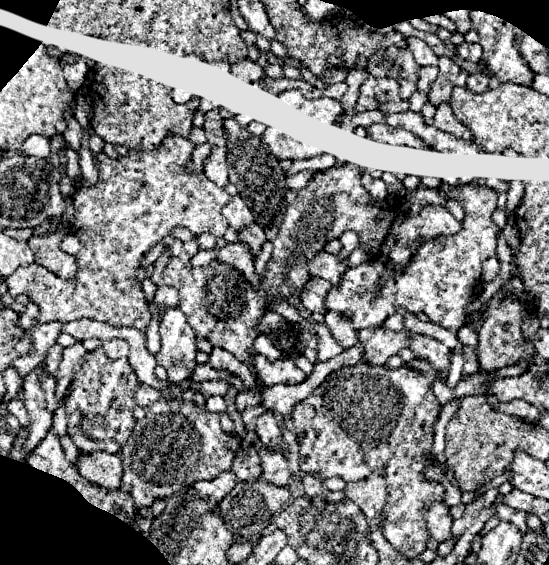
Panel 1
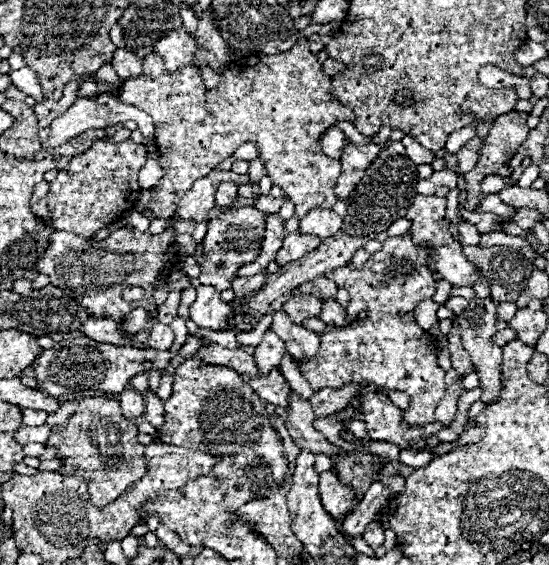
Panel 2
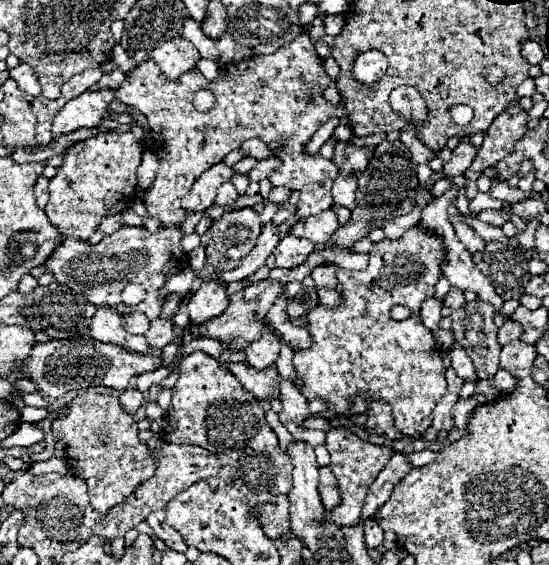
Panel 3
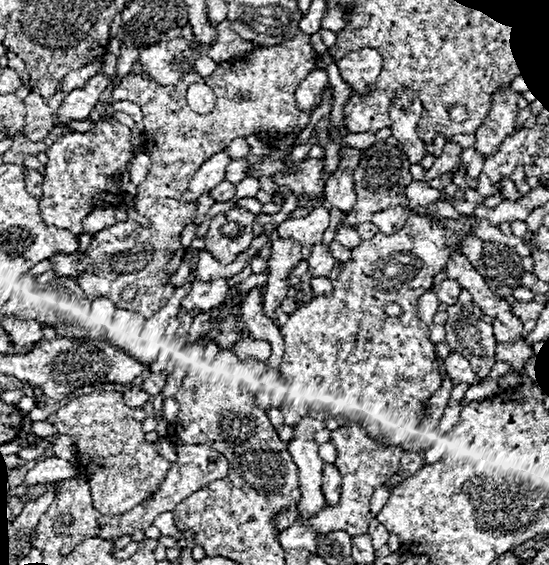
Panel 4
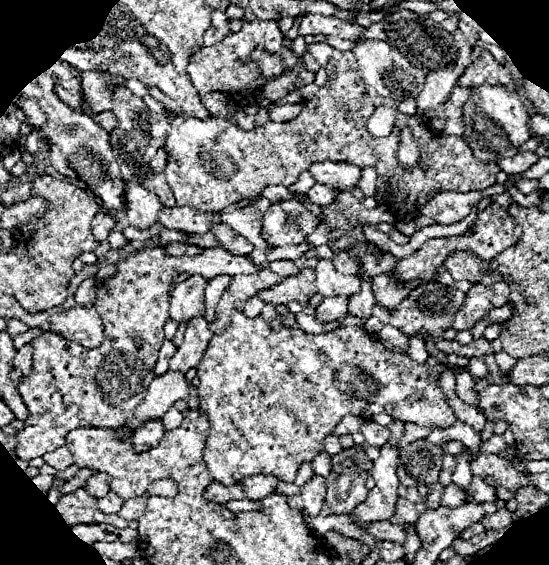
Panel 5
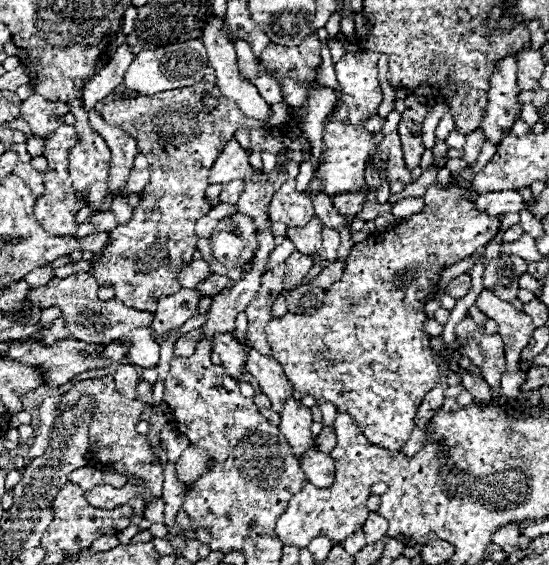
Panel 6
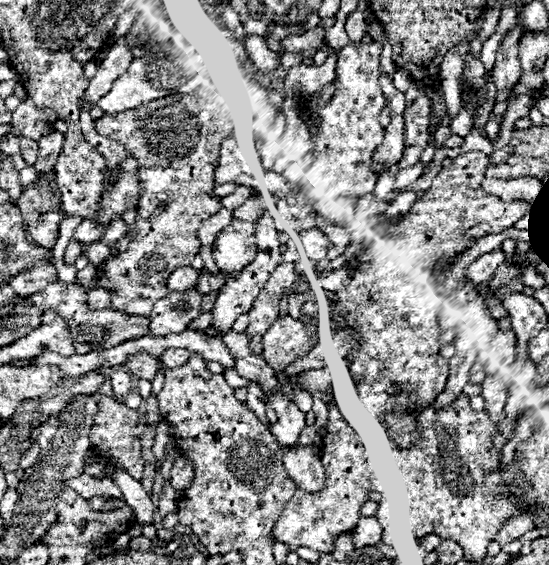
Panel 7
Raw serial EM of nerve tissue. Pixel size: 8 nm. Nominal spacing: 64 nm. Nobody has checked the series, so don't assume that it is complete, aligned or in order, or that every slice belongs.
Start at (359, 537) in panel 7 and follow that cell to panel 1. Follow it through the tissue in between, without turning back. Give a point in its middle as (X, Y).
(546, 343)

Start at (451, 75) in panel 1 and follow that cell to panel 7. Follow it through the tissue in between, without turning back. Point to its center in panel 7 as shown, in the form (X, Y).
(545, 296)

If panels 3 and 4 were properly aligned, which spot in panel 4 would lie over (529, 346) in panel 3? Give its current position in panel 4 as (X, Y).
(524, 343)

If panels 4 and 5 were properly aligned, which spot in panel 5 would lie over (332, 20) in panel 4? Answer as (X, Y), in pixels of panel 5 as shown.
(521, 180)

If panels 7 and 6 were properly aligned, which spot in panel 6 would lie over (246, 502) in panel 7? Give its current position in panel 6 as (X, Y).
(255, 492)

